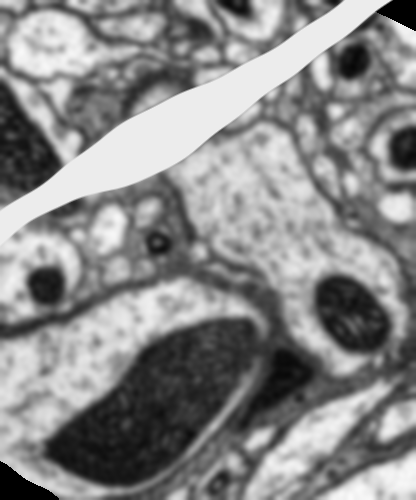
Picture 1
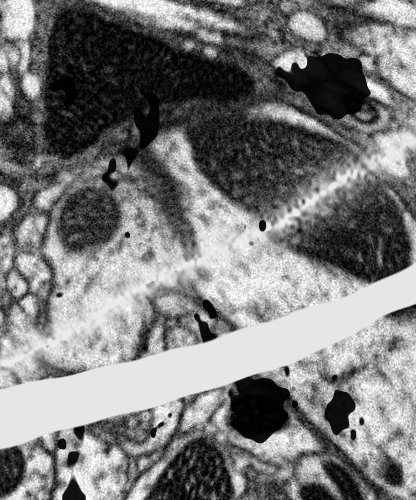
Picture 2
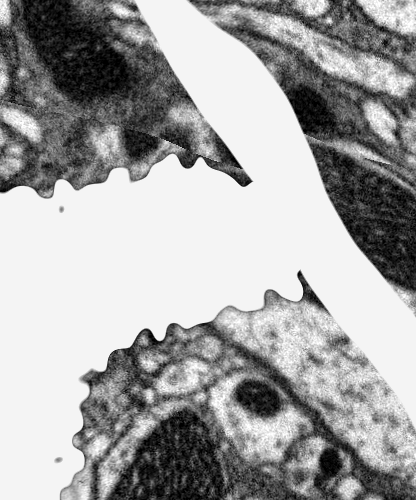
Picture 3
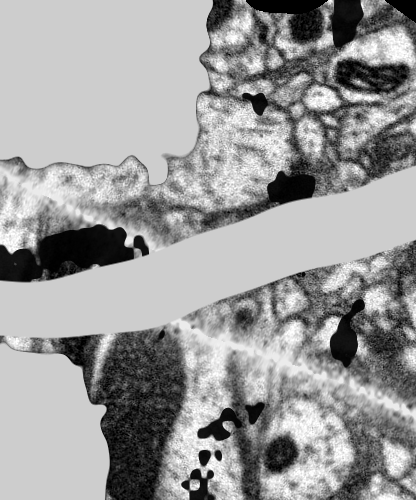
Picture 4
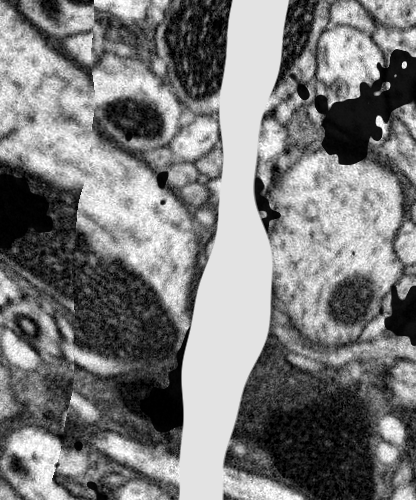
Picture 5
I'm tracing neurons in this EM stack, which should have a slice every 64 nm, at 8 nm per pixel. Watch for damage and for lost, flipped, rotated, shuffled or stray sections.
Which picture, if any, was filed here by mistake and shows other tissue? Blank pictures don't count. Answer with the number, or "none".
none

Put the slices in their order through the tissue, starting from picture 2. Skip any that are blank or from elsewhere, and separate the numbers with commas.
2, 5, 3, 1, 4

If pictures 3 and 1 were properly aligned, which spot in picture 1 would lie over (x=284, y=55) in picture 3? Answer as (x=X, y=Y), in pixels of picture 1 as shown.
(x=371, y=366)

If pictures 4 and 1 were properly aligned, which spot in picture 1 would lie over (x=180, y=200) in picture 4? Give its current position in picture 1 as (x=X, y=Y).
(x=233, y=267)

